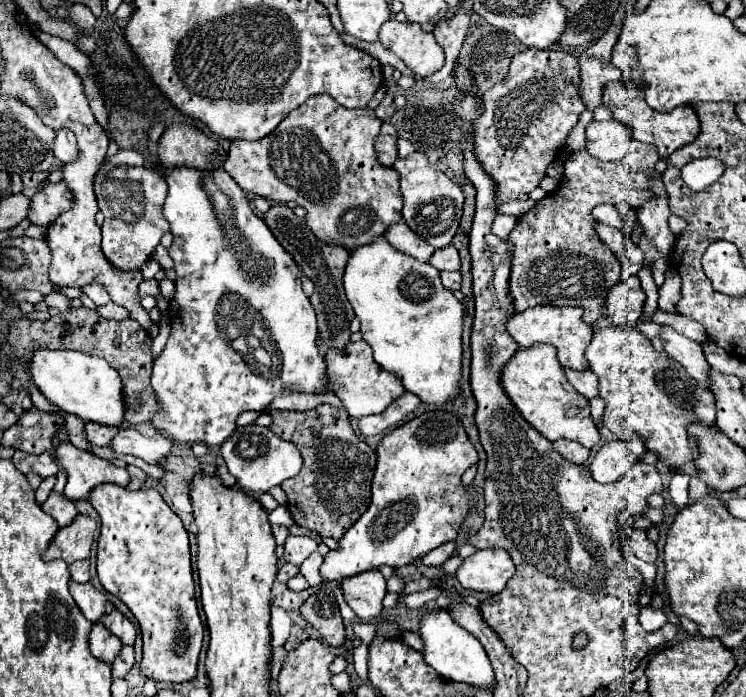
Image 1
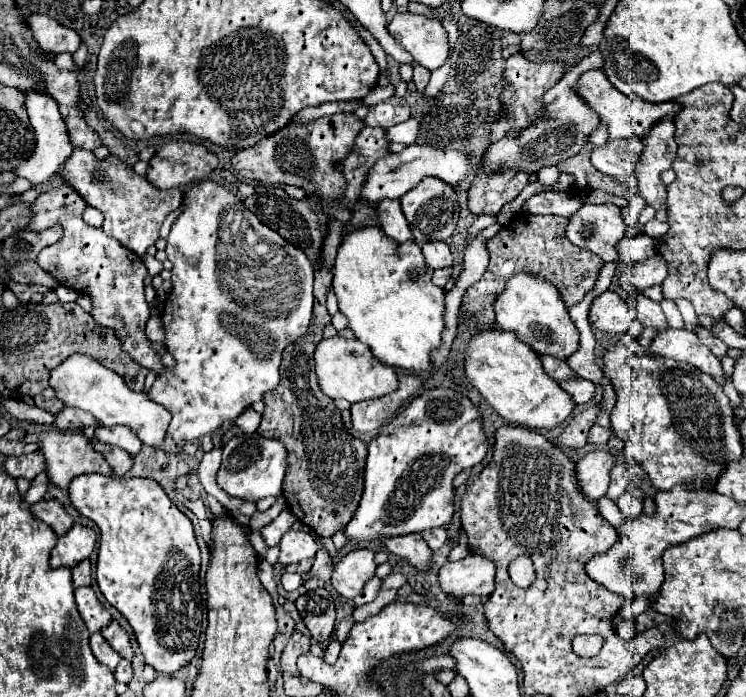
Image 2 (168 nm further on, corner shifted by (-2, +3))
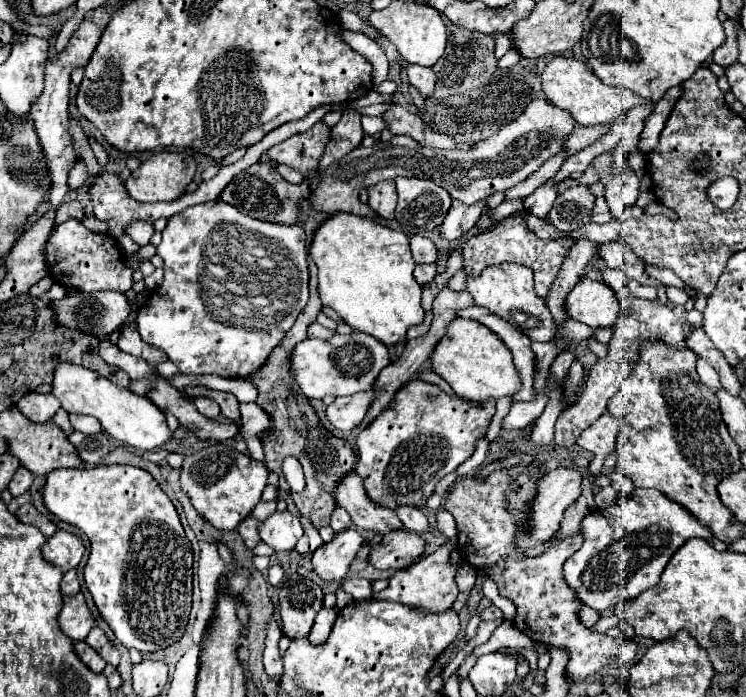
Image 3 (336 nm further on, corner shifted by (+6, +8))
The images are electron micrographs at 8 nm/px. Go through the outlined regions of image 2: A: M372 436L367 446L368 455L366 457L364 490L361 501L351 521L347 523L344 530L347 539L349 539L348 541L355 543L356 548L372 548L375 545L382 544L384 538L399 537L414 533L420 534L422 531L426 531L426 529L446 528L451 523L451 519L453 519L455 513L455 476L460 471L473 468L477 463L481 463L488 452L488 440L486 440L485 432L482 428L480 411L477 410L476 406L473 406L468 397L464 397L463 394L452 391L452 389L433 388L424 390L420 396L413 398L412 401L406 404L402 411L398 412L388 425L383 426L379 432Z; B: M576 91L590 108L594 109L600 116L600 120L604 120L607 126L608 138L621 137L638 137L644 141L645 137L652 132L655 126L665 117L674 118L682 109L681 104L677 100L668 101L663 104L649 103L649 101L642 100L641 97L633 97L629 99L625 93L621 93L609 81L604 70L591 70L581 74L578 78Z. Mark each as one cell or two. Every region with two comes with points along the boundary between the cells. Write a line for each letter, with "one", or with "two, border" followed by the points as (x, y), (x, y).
A: one
B: one

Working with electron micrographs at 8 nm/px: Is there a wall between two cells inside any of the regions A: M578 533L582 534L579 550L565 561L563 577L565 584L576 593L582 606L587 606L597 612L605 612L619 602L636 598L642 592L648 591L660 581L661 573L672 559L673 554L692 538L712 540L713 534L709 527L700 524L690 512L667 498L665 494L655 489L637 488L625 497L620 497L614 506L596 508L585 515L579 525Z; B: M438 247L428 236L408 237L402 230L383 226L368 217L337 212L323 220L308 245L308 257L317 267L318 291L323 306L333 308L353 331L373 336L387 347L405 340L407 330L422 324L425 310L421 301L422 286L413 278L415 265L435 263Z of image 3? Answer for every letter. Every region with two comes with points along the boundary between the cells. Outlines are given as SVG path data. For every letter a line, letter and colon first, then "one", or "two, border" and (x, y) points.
A: one
B: two, border (408, 237), (408, 247), (416, 264)

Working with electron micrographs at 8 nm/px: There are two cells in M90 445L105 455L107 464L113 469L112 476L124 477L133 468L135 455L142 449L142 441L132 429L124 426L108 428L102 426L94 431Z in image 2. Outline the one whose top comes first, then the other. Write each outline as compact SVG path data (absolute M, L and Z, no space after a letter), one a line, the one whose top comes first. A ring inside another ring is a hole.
M102 426L94 431L94 438L97 438L98 441L107 445L113 445L123 449L124 452L132 455L132 458L135 458L135 455L139 454L142 449L142 441L138 439L137 435L133 433L132 429L128 429L124 426L116 426L108 428Z
M92 438L92 440L90 440L90 445L92 445L93 449L95 449L97 452L105 455L107 464L113 469L112 476L127 476L128 472L130 472L130 470L133 468L134 461L132 455L124 452L123 449L113 445L101 443L97 440L97 438Z

